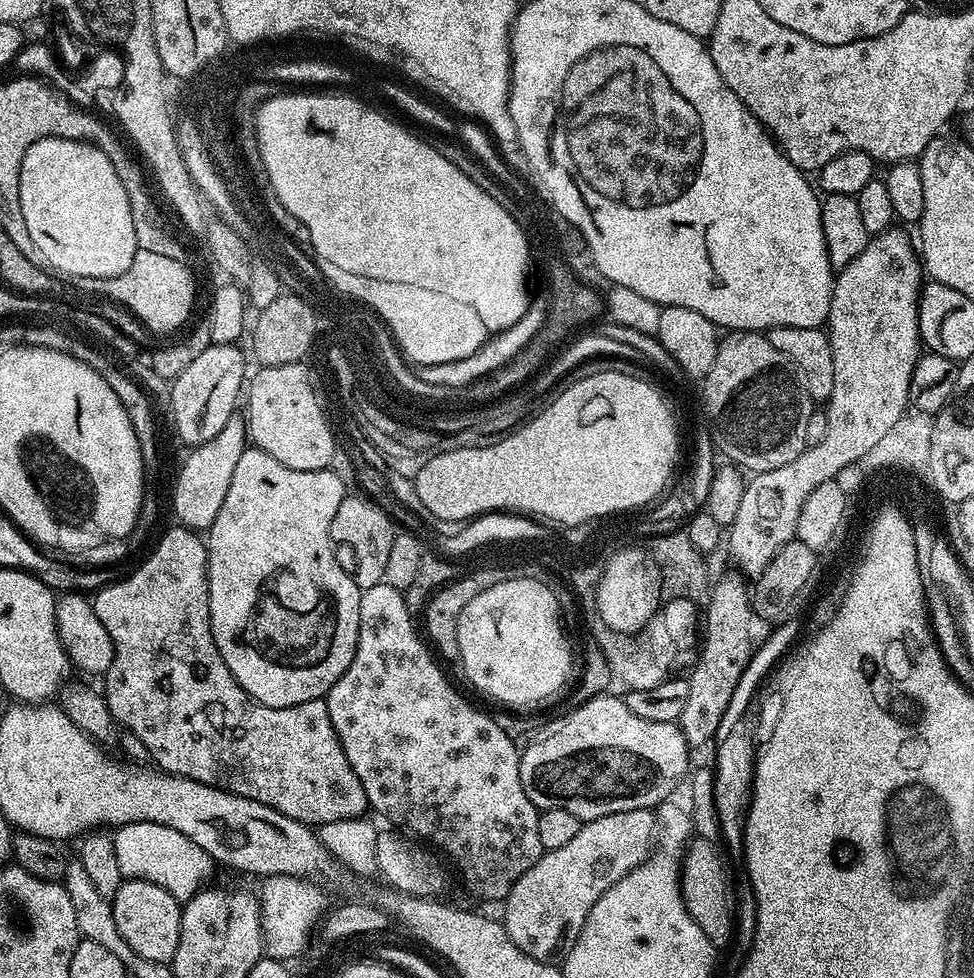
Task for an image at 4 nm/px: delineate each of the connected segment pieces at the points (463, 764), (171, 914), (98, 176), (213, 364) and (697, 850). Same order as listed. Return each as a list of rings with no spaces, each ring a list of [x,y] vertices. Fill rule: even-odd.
[[[383,582],[363,589],[360,593],[358,642],[354,650],[354,658],[350,662],[346,674],[342,674],[342,678],[338,678],[338,682],[334,682],[334,686],[326,697],[330,710],[330,722],[334,722],[334,730],[342,742],[342,750],[346,750],[346,758],[350,758],[350,766],[354,770],[354,774],[358,774],[358,782],[362,782],[362,790],[366,790],[369,809],[373,813],[376,811],[378,815],[385,816],[392,823],[389,825],[427,842],[433,849],[441,848],[456,863],[456,868],[460,871],[465,886],[474,895],[481,896],[484,900],[502,902],[510,894],[514,882],[518,882],[518,878],[522,878],[522,874],[526,874],[526,870],[530,870],[530,866],[534,866],[534,862],[538,862],[538,858],[544,852],[542,842],[538,842],[540,812],[530,802],[530,798],[526,798],[526,790],[522,790],[521,751],[515,748],[513,742],[502,730],[502,726],[498,726],[488,712],[487,714],[479,712],[466,697],[459,696],[452,689],[451,682],[444,677],[443,670],[432,661],[431,655],[433,656],[433,653],[430,651],[425,637],[418,631],[417,621],[410,614],[410,610],[406,610],[406,602],[401,589]]]
[[[129,879],[121,883],[118,894],[114,894],[110,899],[114,910],[114,922],[118,925],[122,938],[126,938],[130,950],[134,950],[134,954],[142,958],[150,958],[150,962],[171,962],[178,950],[181,901],[176,900],[174,894],[170,894],[154,882]]]
[[[53,136],[34,142],[22,158],[18,198],[22,202],[22,218],[26,218],[26,230],[30,230],[30,238],[34,238],[38,250],[42,250],[42,258],[49,269],[57,268],[77,278],[114,278],[123,274],[130,267],[130,262],[134,262],[138,249],[126,190],[110,158],[106,158],[106,154],[102,154],[102,150],[93,144]]]
[[[212,343],[202,350],[202,354],[198,354],[198,358],[194,358],[194,362],[190,362],[190,366],[186,366],[186,370],[182,370],[182,374],[178,374],[176,379],[171,381],[172,424],[176,427],[181,442],[188,444],[187,446],[195,446],[214,438],[214,434],[218,434],[218,430],[222,430],[222,426],[226,426],[226,422],[233,419],[235,412],[232,411],[236,408],[236,399],[239,396],[241,399],[242,389],[246,384],[244,356],[238,349],[236,344]]]
[[[699,838],[689,839],[684,849],[684,859],[680,866],[680,893],[684,899],[686,910],[698,926],[702,926],[702,934],[710,938],[712,947],[723,950],[734,940],[736,927],[737,893],[732,888],[732,880],[720,861],[722,852],[713,841]]]

